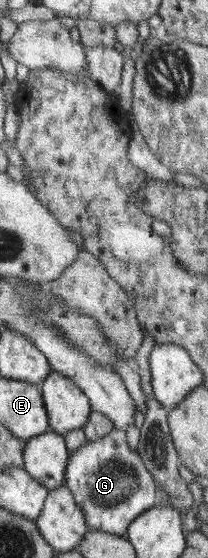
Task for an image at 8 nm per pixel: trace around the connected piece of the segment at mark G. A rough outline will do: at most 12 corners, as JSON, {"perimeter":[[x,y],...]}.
{"perimeter":[[124,429],[70,452],[91,529],[126,536],[159,505]]}

